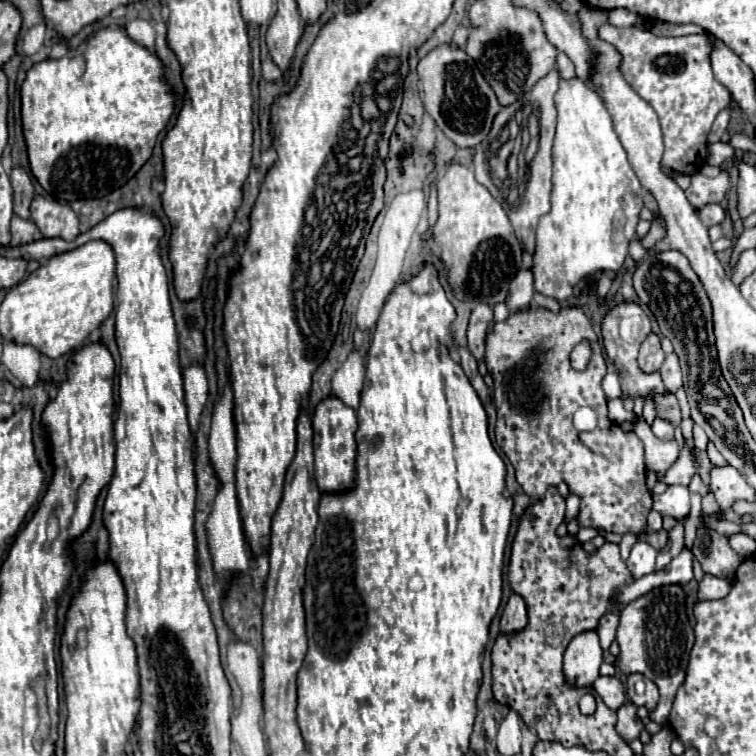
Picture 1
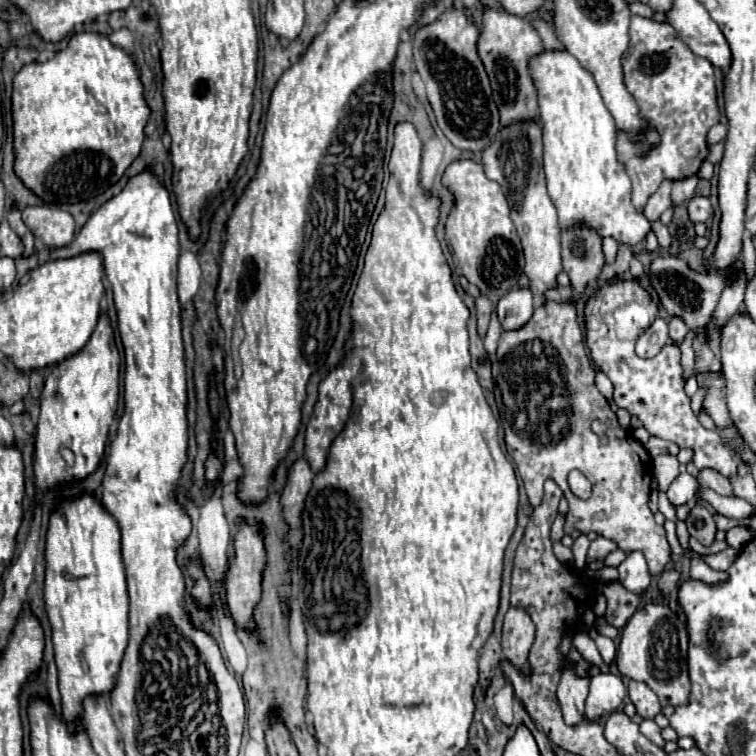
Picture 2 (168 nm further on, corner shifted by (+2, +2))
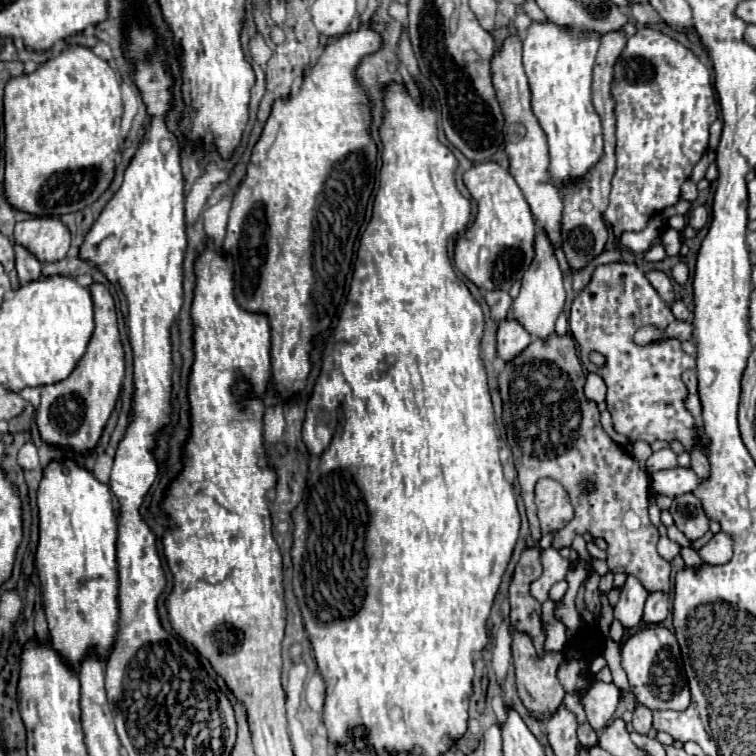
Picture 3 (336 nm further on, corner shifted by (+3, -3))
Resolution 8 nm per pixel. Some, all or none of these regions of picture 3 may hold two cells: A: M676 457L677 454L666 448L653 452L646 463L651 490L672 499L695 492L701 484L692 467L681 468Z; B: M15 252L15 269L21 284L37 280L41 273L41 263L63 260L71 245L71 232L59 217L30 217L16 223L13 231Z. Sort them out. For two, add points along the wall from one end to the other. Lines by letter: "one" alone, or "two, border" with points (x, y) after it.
A: two, border (678, 466), (661, 469), (649, 474)
B: two, border (14, 243), (22, 244), (40, 263)

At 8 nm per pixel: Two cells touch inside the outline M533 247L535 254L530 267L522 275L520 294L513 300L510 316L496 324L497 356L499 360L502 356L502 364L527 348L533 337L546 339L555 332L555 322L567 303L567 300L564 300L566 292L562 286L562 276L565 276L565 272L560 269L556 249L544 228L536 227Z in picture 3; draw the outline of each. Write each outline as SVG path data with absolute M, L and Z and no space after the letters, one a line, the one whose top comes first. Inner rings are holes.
M536 227L533 247L535 254L530 267L522 275L520 294L513 300L510 316L527 328L532 337L546 339L555 332L555 322L567 303L567 300L564 300L566 292L562 286L562 276L565 276L565 272L560 269L556 249L544 228Z
M511 316L505 317L499 324L496 324L496 331L497 356L499 360L502 356L502 364L512 360L513 357L517 356L517 353L527 348L533 340L527 328L524 328L518 320Z

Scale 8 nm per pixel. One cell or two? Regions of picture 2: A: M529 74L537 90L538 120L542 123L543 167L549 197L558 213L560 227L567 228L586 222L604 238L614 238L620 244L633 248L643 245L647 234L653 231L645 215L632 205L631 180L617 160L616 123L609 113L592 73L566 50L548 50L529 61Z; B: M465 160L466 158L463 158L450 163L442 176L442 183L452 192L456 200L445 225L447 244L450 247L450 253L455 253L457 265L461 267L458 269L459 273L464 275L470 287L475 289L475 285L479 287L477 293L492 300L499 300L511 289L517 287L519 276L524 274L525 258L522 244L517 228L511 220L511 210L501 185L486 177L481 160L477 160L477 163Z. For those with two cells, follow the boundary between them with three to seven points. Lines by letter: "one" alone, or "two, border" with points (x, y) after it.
A: one
B: one

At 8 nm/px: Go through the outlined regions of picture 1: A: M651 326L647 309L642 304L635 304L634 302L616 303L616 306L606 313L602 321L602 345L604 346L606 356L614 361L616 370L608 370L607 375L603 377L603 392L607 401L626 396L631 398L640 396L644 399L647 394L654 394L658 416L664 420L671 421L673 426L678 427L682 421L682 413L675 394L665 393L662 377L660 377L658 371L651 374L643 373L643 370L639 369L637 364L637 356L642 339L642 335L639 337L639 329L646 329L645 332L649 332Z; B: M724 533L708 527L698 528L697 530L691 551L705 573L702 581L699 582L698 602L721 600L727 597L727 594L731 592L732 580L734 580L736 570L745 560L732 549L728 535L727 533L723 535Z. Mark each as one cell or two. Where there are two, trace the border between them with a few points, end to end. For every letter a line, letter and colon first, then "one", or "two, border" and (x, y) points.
A: two, border (617, 370), (621, 383), (624, 396)
B: two, border (705, 574), (712, 574), (731, 580)

